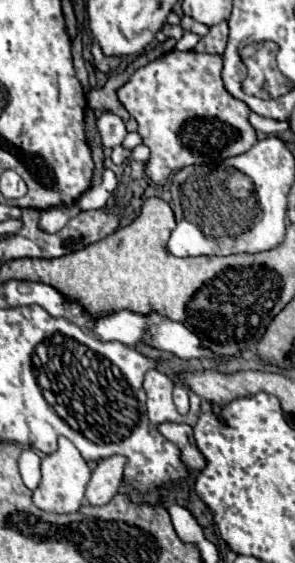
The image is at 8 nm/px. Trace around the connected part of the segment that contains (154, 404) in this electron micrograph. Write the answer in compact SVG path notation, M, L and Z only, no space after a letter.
M149 370L143 378L143 390L147 394L147 412L149 412L149 420L151 424L159 426L163 422L177 422L177 424L189 424L195 426L199 412L201 412L201 398L195 396L195 392L189 390L189 402L191 408L187 412L187 416L181 416L173 404L173 386L175 382L159 372L159 370Z

